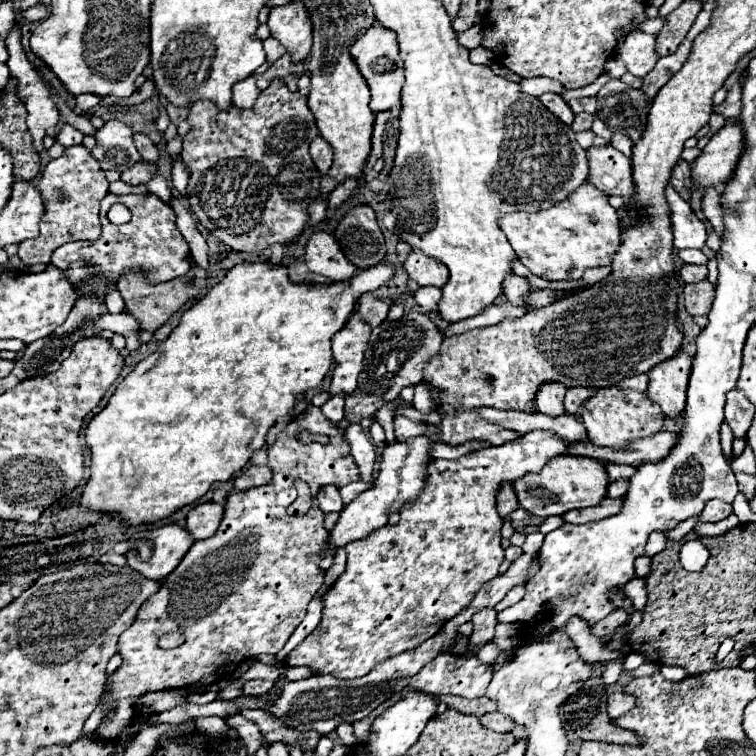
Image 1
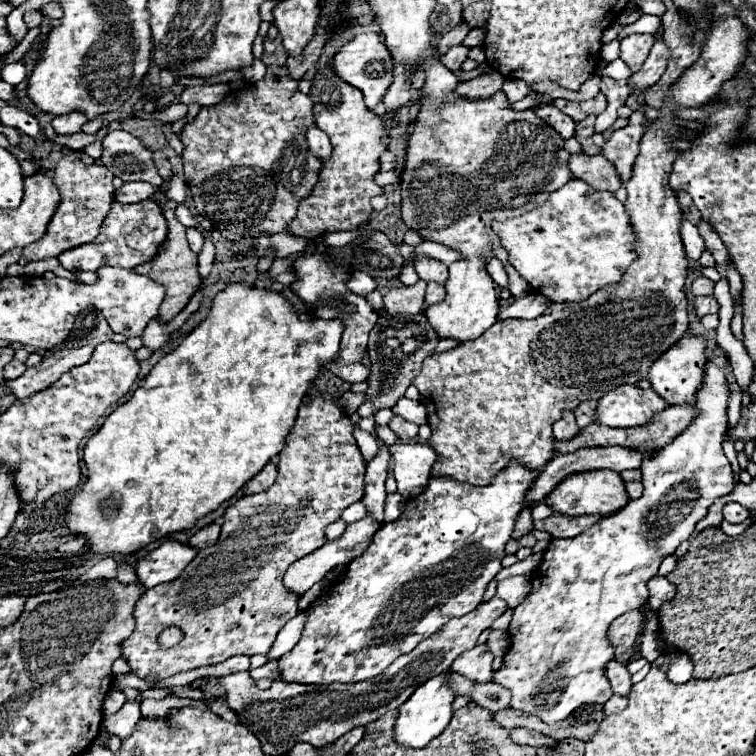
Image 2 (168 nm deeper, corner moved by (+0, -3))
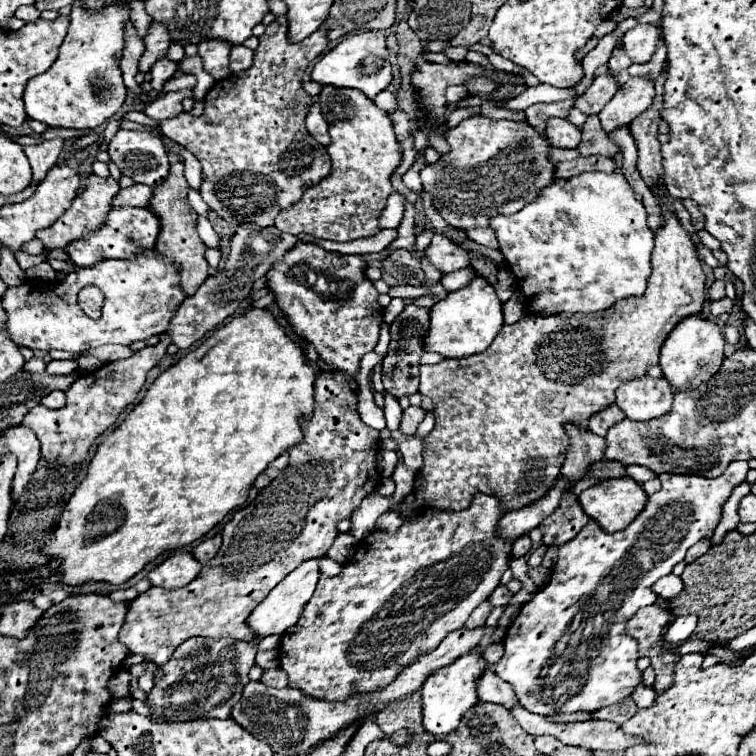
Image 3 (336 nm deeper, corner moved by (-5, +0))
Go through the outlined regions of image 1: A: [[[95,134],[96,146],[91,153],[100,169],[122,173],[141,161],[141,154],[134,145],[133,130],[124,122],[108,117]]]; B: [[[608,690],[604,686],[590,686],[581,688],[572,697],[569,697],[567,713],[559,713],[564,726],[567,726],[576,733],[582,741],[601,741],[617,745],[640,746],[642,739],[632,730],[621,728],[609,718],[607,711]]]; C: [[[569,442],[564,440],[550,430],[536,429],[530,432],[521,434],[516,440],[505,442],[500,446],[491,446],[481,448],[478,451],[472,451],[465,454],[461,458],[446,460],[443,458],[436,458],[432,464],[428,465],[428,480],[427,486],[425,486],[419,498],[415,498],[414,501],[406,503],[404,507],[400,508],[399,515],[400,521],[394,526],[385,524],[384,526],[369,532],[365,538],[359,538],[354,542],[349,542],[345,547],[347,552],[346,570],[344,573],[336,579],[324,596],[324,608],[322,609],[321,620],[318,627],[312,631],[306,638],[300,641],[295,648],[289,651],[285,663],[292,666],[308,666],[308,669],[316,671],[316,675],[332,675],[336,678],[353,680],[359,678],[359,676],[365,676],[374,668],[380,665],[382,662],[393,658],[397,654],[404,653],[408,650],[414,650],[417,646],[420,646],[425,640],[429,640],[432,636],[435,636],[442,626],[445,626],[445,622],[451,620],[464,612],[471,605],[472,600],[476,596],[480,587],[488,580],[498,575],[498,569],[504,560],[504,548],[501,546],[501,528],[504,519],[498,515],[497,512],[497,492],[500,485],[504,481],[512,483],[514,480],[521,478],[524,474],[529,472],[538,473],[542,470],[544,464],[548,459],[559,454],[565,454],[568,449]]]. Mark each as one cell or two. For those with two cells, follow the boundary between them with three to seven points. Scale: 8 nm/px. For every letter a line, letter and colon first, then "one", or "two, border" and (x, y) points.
A: one
B: one
C: one

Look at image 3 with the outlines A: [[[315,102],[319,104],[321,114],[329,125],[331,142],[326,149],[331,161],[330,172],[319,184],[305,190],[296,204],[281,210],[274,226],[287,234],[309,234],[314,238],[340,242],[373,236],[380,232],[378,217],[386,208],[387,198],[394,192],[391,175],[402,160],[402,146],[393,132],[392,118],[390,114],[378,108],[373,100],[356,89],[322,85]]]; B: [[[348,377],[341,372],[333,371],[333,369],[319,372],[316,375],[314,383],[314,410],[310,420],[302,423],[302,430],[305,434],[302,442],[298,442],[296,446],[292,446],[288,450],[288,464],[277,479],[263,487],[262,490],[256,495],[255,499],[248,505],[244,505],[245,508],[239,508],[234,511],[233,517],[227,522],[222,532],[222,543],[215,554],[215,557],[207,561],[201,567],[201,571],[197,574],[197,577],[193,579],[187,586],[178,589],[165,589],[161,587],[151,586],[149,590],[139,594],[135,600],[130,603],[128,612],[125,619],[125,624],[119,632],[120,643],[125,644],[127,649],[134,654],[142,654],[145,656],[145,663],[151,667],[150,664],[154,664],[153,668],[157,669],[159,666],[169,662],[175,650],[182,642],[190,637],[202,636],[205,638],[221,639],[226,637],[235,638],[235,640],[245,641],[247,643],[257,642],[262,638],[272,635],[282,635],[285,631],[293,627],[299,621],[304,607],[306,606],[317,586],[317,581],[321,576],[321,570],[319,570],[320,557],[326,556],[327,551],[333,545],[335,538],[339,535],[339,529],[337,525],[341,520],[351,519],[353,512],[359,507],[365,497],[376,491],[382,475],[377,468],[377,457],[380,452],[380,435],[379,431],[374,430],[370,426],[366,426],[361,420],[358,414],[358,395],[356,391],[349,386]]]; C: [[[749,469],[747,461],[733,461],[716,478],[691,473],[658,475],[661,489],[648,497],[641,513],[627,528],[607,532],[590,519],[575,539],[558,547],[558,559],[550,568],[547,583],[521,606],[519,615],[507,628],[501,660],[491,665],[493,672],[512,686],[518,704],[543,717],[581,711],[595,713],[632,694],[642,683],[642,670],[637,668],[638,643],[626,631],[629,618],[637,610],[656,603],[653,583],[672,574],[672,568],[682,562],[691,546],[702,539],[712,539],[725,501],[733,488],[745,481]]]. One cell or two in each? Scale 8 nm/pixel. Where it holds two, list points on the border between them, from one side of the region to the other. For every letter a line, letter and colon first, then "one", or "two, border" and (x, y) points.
A: one
B: two, border (319, 557), (311, 557), (302, 561), (252, 610), (247, 618), (247, 622), (257, 639)
C: one

